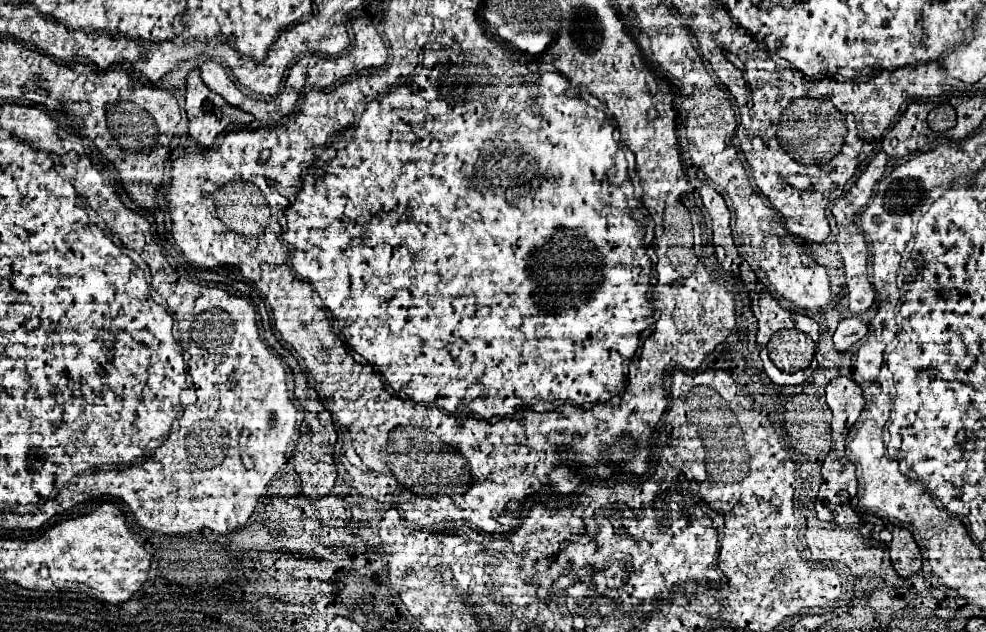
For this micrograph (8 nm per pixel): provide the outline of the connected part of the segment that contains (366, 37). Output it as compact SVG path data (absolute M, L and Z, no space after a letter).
M351 18L351 28L355 44L337 58L321 58L321 86L331 86L351 72L381 68L387 62L387 48L369 18Z

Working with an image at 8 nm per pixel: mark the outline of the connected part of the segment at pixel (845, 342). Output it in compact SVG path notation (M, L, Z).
M845 318L839 322L835 334L833 334L833 344L839 352L847 350L849 346L853 346L855 342L859 342L863 336L867 334L867 324L859 318Z

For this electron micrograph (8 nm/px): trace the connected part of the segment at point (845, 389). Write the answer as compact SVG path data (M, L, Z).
M839 376L827 384L825 392L827 392L825 394L827 404L833 412L833 422L831 422L833 438L845 440L849 428L857 422L857 418L865 406L863 390L851 378Z

